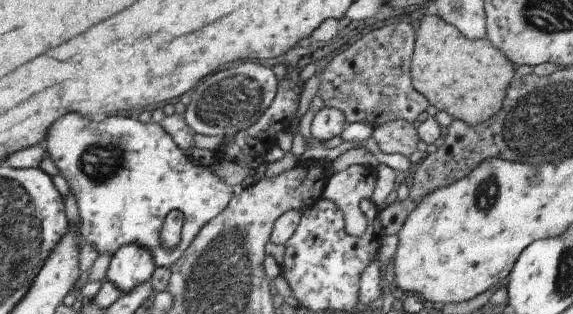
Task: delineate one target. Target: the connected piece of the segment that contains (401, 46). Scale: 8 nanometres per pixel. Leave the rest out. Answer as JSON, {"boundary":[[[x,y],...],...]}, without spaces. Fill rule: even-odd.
{"boundary":[[[405,21],[384,25],[363,35],[347,49],[333,54],[319,78],[316,95],[323,105],[339,109],[346,124],[369,123],[378,127],[391,120],[421,120],[428,102],[411,86],[410,59],[415,31]]]}

